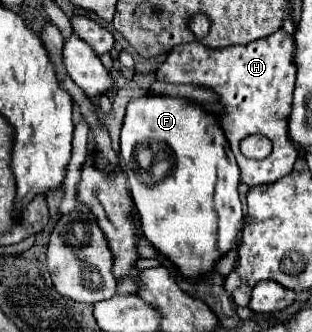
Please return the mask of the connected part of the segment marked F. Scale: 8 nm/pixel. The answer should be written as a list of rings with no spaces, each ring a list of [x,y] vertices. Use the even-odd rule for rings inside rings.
[[[144,95],[132,99],[126,107],[120,133],[120,153],[146,239],[172,263],[176,263],[184,277],[200,277],[208,271],[214,271],[214,261],[240,245],[240,233],[244,225],[242,203],[238,197],[240,169],[232,157],[232,151],[228,149],[224,129],[216,125],[216,117],[212,117],[210,111],[190,99],[176,99],[168,95]],[[162,151],[164,177],[150,171],[150,165],[160,159],[158,153]]]

